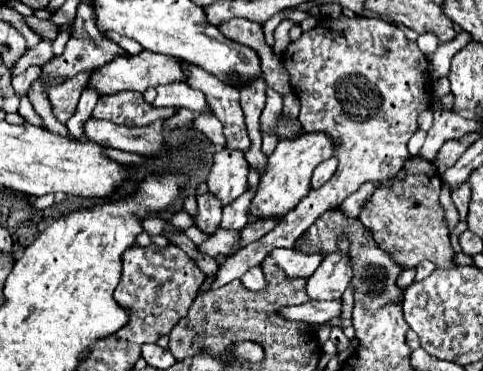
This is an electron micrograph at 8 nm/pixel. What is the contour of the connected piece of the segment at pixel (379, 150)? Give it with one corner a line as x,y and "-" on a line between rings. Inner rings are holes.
341,16
339,20
331,18
321,18
319,24
303,32
299,40
291,42
287,50
283,52
283,62
285,68
291,76
291,86
301,102
301,112
299,112
299,122
305,132
325,132
331,134
337,142
335,158
339,162
337,172
333,178
321,186
319,190
311,190
283,220
279,226
275,226
269,234
263,238
243,246
235,254
227,258
227,262
219,268
215,274
211,288
217,290
229,284
235,278
241,278
249,268
257,266
263,262
263,258
273,250
273,248
291,248
295,240
309,230
315,220
331,210
339,208
341,202
359,190
361,184
371,182
371,180
387,180
397,174
397,170
403,168
405,158
409,156
407,142
409,138
417,132
417,116
419,112
427,110
431,106
431,92
429,92
429,62
427,56
419,50
417,42
411,42
399,28
395,28
391,22
383,18
365,18
365,16
355,16
347,18

